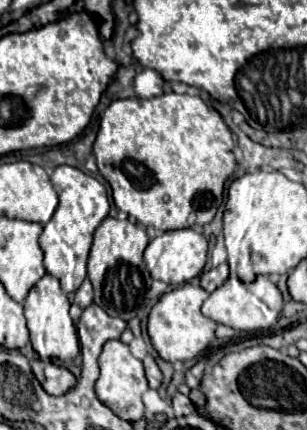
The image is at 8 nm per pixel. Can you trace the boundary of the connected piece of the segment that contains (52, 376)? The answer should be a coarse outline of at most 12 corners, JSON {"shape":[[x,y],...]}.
{"shape":[[32,361],[32,373],[50,395],[64,395],[76,383],[68,369]]}

